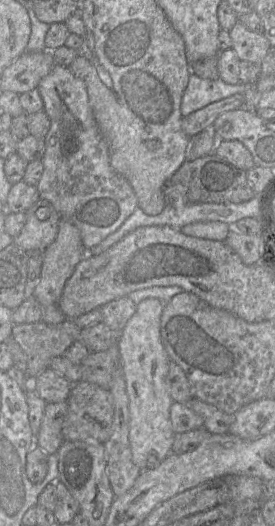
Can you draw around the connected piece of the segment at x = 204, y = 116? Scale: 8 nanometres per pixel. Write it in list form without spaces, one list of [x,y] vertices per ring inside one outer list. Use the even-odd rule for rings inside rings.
[[[235,94],[216,101],[182,117],[182,128],[189,137],[200,134],[205,129],[212,127],[214,121],[224,112],[244,108],[244,96]]]

